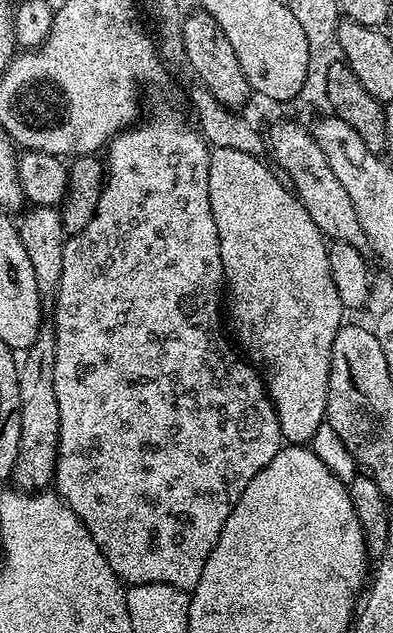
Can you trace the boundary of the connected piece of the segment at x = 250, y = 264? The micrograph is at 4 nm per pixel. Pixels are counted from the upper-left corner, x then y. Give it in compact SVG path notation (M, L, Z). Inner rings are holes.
M214 148L211 151L210 165L208 166L208 198L210 199L212 218L216 222L216 234L220 238L224 300L225 303L230 303L230 316L228 312L229 331L232 336L232 331L234 331L235 337L233 336L233 339L236 341L237 347L244 353L245 359L260 370L262 383L266 386L266 394L270 397L270 401L274 403L274 410L278 415L283 441L287 445L305 445L312 440L313 435L316 434L317 427L326 418L328 370L330 369L330 359L332 358L332 342L336 342L338 329L344 323L344 317L342 317L344 309L340 302L340 294L336 294L336 286L332 282L332 270L328 270L328 241L326 237L316 226L316 222L312 222L312 218L308 218L308 210L304 210L304 206L298 201L298 197L280 179L279 173L269 163L266 165L264 161L265 159L244 153L243 150Z

